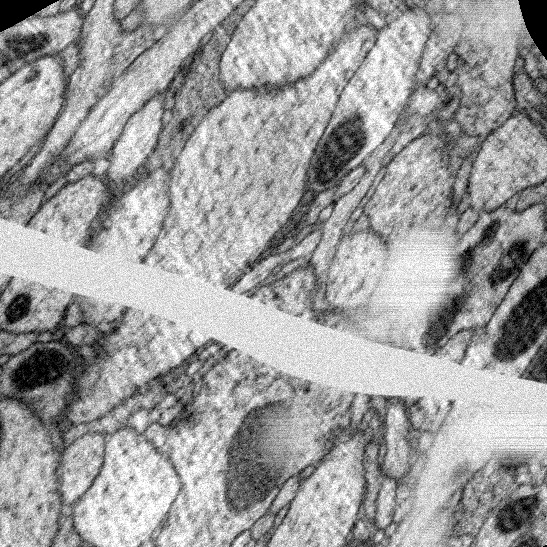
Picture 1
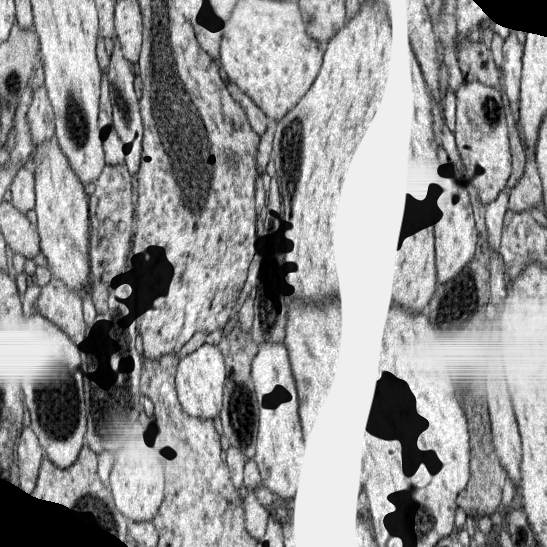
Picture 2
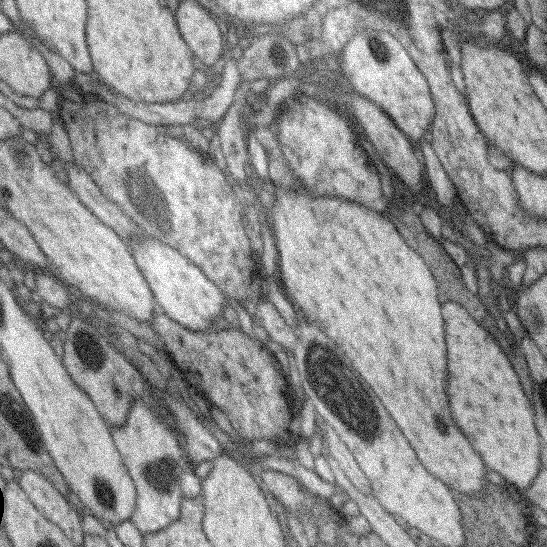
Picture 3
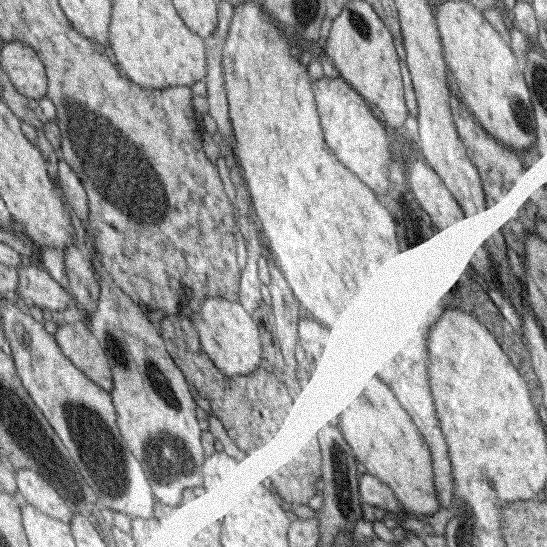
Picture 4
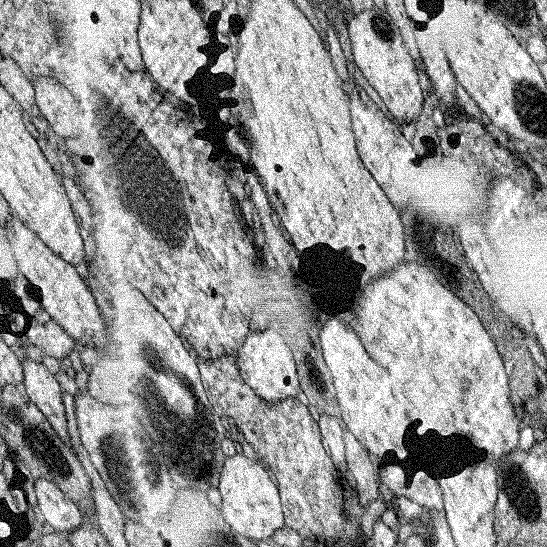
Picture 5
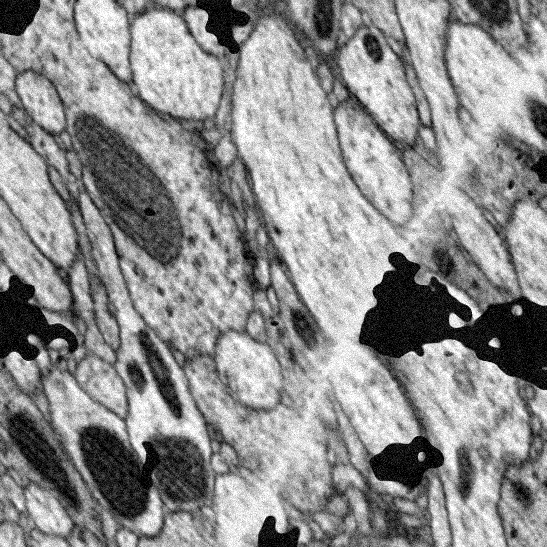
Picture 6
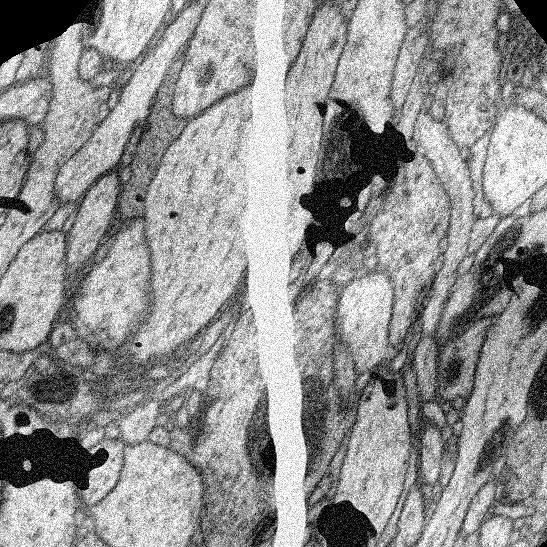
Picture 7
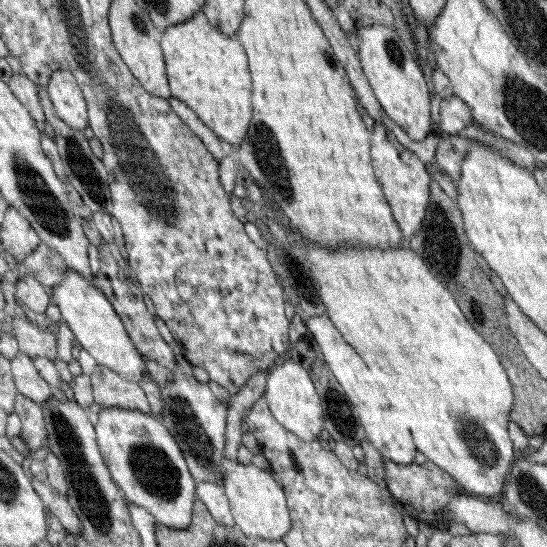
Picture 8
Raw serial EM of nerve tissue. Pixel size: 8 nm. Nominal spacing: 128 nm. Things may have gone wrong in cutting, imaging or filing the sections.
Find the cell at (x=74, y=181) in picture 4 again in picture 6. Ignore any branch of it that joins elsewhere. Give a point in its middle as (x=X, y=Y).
(x=169, y=433)

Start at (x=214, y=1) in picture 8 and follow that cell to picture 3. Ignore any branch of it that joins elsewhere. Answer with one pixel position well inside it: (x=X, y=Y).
(x=200, y=29)

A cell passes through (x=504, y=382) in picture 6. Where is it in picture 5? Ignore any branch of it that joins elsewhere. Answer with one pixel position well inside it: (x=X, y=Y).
(x=442, y=364)

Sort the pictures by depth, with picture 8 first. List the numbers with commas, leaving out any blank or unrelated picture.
8, 2, 5, 6, 4, 1, 7, 3

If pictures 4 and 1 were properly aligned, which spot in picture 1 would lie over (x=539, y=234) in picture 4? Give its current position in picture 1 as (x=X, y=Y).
(x=121, y=28)

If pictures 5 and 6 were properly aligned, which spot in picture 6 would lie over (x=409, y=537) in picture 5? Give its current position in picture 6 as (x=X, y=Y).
(x=418, y=539)

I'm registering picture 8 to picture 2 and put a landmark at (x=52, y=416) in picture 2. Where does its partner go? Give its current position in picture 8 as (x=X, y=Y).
(x=145, y=484)

